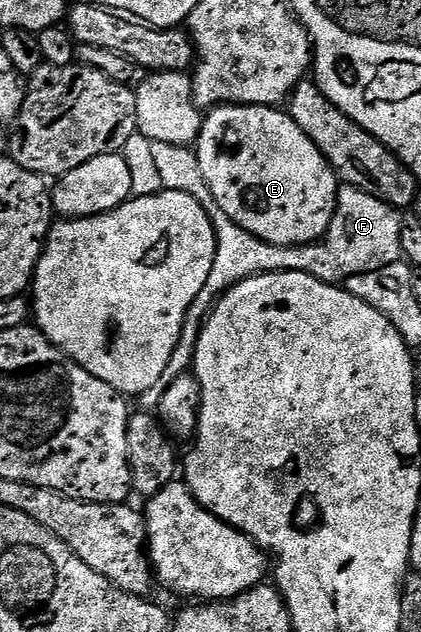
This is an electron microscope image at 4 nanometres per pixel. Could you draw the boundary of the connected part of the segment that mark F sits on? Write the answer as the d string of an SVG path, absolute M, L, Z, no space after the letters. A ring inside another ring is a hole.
M160 141L150 143L148 149L150 163L162 182L161 186L167 191L188 193L188 197L196 197L196 201L200 201L204 213L208 213L212 221L217 243L212 273L208 273L204 289L200 289L196 301L192 301L188 309L182 326L182 336L168 361L168 369L164 369L162 374L163 384L170 384L191 370L198 338L214 304L245 279L268 273L308 273L325 283L342 285L348 277L356 277L356 273L372 273L403 258L400 245L402 215L384 201L361 191L359 187L343 186L339 190L336 213L332 217L329 229L318 242L306 243L302 247L272 245L268 241L260 241L260 237L236 225L236 221L232 221L232 217L228 217L228 213L220 209L220 205L208 189L208 181L204 181L204 173L200 173L200 157L193 146L168 145L168 141Z

